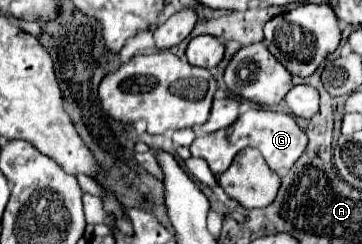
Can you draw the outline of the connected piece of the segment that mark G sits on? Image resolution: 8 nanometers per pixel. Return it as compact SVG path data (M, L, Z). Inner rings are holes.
M249 109L233 125L217 133L197 135L195 141L191 143L191 153L193 157L203 157L209 163L211 171L215 175L221 175L223 171L229 169L233 157L241 149L255 147L261 151L261 155L265 157L265 161L269 163L273 171L277 171L279 175L285 175L287 169L297 163L297 157L301 157L301 153L305 151L305 145L307 145L307 135L297 125L293 115L283 113L283 111L271 111L271 109Z

